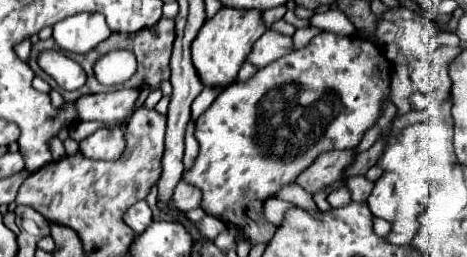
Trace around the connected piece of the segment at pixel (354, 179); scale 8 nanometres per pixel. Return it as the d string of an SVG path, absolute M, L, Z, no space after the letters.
M361 174L349 176L345 182L347 182L347 188L349 188L351 194L353 194L353 200L363 202L363 200L367 200L367 196L371 194L373 182L369 182L369 180L367 180L365 176L361 176Z

